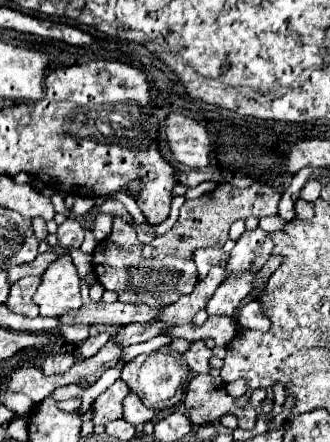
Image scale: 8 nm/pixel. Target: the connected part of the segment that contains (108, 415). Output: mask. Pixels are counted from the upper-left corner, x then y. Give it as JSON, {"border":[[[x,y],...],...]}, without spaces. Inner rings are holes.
{"border":[[[116,380],[106,392],[102,392],[94,402],[94,426],[122,418],[122,400],[126,394],[130,394],[130,388],[122,380]]]}

